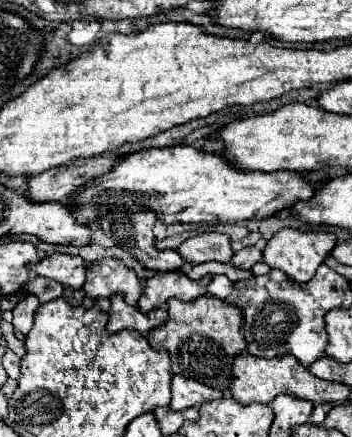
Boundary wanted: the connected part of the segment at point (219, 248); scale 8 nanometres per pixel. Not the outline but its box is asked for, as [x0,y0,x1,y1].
[178,233,234,265]

